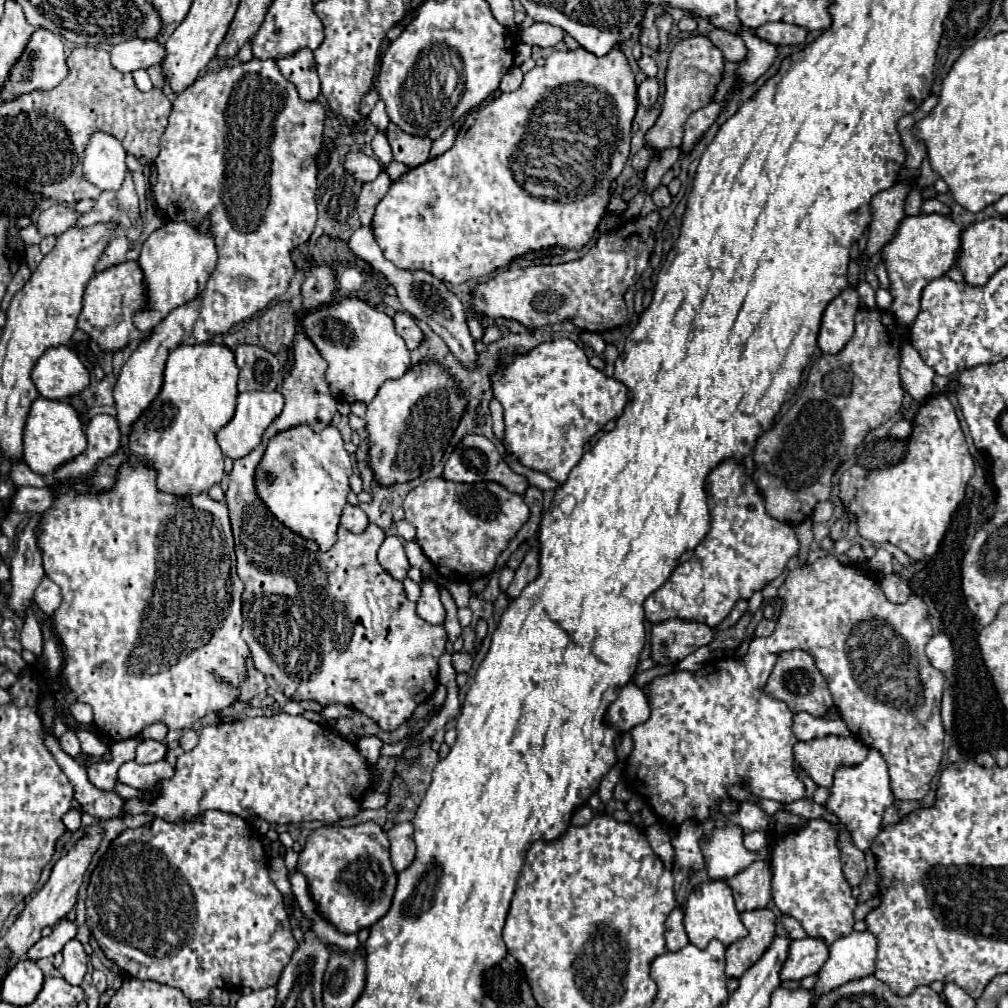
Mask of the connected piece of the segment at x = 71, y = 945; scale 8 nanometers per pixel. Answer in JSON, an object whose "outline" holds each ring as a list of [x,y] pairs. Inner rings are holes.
{"outline":[[[71,939],[65,947],[63,947],[63,957],[65,961],[59,967],[59,973],[63,975],[63,979],[71,985],[81,985],[85,973],[87,973],[87,953],[81,945],[79,939]]]}

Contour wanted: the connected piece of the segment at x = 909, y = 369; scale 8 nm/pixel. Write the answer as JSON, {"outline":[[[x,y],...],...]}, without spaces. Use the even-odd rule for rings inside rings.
{"outline":[[[905,343],[901,347],[901,357],[901,385],[915,401],[923,403],[931,395],[935,371],[919,357],[911,343]]]}

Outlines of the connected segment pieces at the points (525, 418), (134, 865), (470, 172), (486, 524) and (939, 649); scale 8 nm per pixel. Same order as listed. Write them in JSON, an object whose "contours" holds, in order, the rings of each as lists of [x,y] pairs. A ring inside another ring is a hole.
{"contours":[[[[557,339],[551,343],[541,343],[527,355],[503,357],[513,361],[503,361],[493,375],[493,395],[503,405],[505,413],[505,449],[511,451],[525,467],[547,473],[557,483],[565,483],[571,469],[581,461],[585,445],[589,439],[603,429],[609,421],[615,421],[625,405],[631,401],[631,391],[597,371],[589,365],[587,355],[571,339]]],[[[207,811],[201,815],[201,819],[189,821],[189,823],[167,823],[163,819],[155,819],[151,825],[127,829],[123,831],[107,849],[107,853],[101,857],[99,865],[95,867],[91,875],[91,883],[87,889],[87,925],[91,935],[97,939],[99,947],[103,949],[105,957],[117,965],[117,971],[125,977],[133,979],[151,979],[157,983],[165,983],[171,987],[181,989],[191,1003],[203,1001],[209,997],[211,989],[265,989],[269,985],[275,985],[285,963],[289,963],[293,951],[297,949],[297,939],[291,933],[289,917],[283,909],[283,897],[277,891],[275,883],[269,877],[267,857],[263,853],[261,835],[243,819],[237,819],[237,815],[225,815],[221,811]]],[[[581,47],[575,51],[553,51],[551,57],[547,57],[543,67],[533,67],[531,71],[525,73],[523,85],[517,91],[507,93],[507,95],[499,95],[497,99],[493,99],[485,107],[471,111],[459,129],[455,145],[449,151],[431,159],[429,163],[423,163],[421,167],[409,169],[405,175],[401,175],[401,179],[391,183],[387,195],[377,205],[377,211],[373,217],[373,234],[379,247],[383,249],[383,255],[399,269],[425,271],[445,283],[459,285],[471,277],[489,275],[495,269],[511,263],[515,257],[525,255],[527,251],[547,249],[547,247],[555,247],[555,245],[559,245],[563,249],[585,247],[591,241],[599,221],[607,213],[607,205],[611,199],[611,193],[609,193],[611,183],[623,171],[625,161],[629,159],[631,121],[635,117],[635,109],[637,109],[637,85],[633,81],[631,67],[629,67],[625,55],[621,53],[621,49],[611,51],[607,57],[601,57],[601,59],[597,59],[595,55],[589,55],[589,51],[585,51]]],[[[427,479],[403,501],[405,519],[417,529],[417,543],[431,559],[437,573],[453,583],[469,583],[487,577],[501,551],[529,519],[523,497],[511,493],[501,483],[453,483],[447,479]]],[[[939,633],[935,635],[929,643],[927,643],[927,649],[925,649],[931,665],[943,673],[951,671],[953,665],[955,665],[955,655],[953,655],[953,647],[951,647],[951,641],[945,633]]]]}

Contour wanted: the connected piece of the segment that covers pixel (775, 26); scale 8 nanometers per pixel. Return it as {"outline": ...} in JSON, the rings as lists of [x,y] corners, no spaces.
{"outline":[[[783,22],[765,23],[755,31],[755,35],[759,39],[765,39],[777,46],[803,44],[807,34],[807,30],[802,27]]]}

